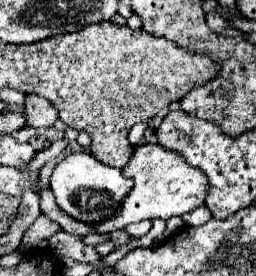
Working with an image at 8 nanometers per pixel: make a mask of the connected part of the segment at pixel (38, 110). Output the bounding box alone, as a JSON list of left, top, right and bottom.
[25,94,57,128]

